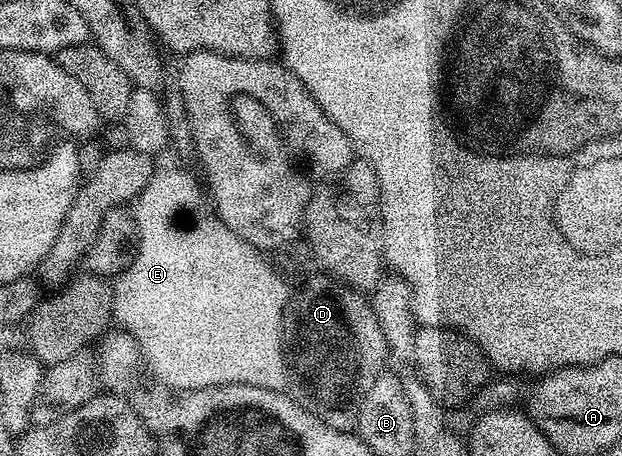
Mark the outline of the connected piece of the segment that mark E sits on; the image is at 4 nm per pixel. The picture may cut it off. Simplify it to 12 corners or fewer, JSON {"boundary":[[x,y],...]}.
{"boundary":[[184,170],[112,317],[174,390],[284,390],[290,286]]}

